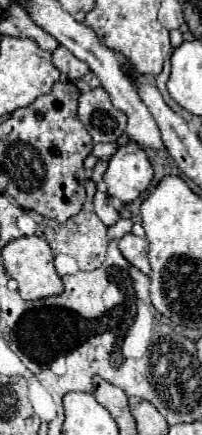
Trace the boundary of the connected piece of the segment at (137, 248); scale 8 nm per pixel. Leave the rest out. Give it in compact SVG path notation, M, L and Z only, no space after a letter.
M132 232L122 236L120 242L118 242L118 248L120 252L124 254L124 258L136 266L138 270L142 270L144 274L150 272L150 264L148 264L148 242L144 238L138 238L134 236Z

